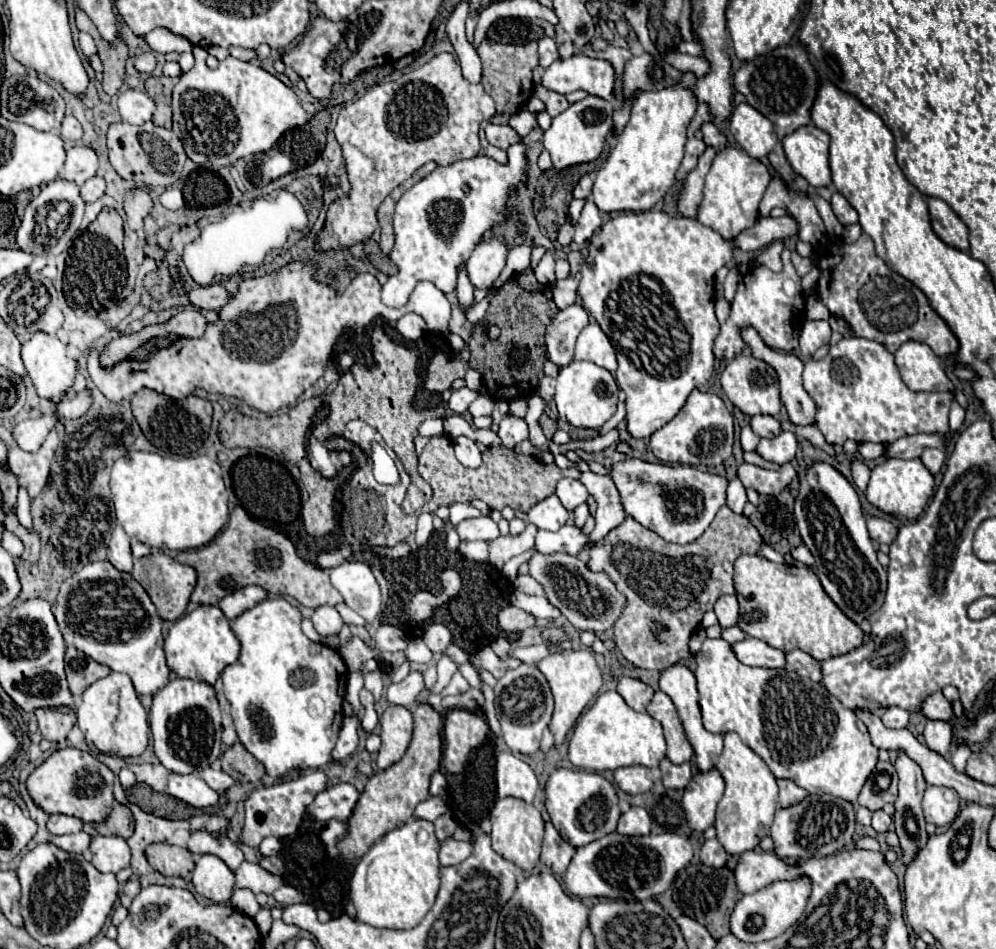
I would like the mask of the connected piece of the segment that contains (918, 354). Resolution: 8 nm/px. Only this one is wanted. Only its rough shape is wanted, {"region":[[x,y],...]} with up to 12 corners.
{"region":[[907,341],[895,363],[911,391],[954,391],[939,357]]}

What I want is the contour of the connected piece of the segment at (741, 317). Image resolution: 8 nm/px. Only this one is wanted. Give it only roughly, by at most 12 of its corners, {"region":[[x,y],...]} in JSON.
{"region":[[753,267],[715,339],[715,357],[747,348],[745,325],[779,351],[797,347],[801,277],[783,271]]}

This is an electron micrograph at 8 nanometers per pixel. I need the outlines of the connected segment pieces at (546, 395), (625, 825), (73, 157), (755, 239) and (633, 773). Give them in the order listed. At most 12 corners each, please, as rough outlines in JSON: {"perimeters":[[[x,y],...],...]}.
{"perimeters":[[[543,377],[537,393],[549,403],[555,393],[555,379]],[[643,807],[621,815],[617,833],[649,835],[651,817]],[[89,147],[67,149],[61,177],[81,187],[97,173]],[[759,217],[735,245],[761,251],[773,241],[797,235],[795,217]],[[641,765],[613,771],[615,783],[627,795],[653,787],[649,769]]]}

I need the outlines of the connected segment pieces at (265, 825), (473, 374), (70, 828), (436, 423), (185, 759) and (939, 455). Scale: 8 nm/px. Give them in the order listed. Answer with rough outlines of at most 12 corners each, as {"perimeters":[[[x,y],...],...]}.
{"perimeters":[[[323,771],[253,791],[245,801],[243,845],[293,835]],[[469,368],[464,377],[465,385],[476,392],[482,386],[481,375]],[[49,815],[51,835],[79,833],[83,821],[67,815]],[[427,419],[419,425],[421,437],[443,433],[441,419]],[[173,679],[153,695],[155,755],[197,773],[221,755],[211,685]],[[925,449],[919,457],[937,475],[945,463],[945,453]]]}

